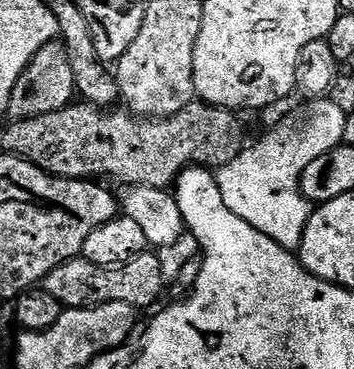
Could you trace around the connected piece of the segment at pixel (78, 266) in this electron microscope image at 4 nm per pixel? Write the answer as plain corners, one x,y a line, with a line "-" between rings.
147,253
137,255
132,261
123,263
121,267
105,267
96,265
92,261
81,257
69,259
62,263
44,281
44,290
56,301
62,303
63,308
95,307
104,305
108,301
124,301
136,309
150,307
167,290
168,280
161,269
161,262
157,254

